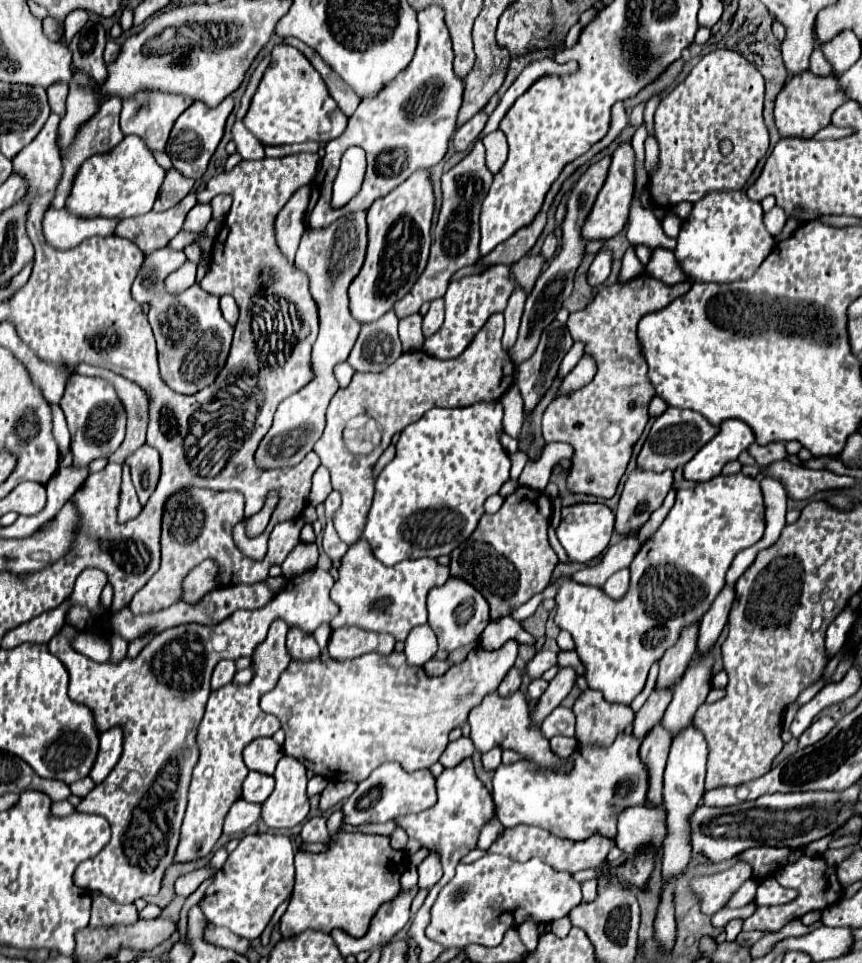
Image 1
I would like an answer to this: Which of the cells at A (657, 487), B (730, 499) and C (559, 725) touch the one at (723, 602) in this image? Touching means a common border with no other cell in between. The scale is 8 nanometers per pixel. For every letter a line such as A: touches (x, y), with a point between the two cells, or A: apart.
A: apart
B: touches (713, 601)
C: apart

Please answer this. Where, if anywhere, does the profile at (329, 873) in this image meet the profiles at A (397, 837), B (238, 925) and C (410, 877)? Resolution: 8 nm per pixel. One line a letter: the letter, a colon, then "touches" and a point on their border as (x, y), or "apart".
A: touches (389, 842)
B: touches (294, 872)
C: touches (400, 877)

